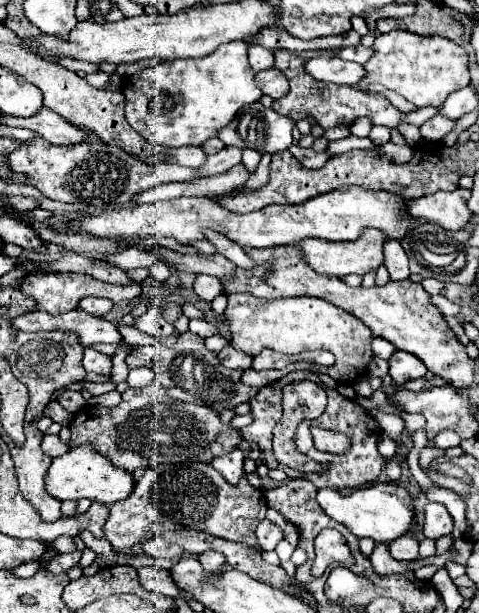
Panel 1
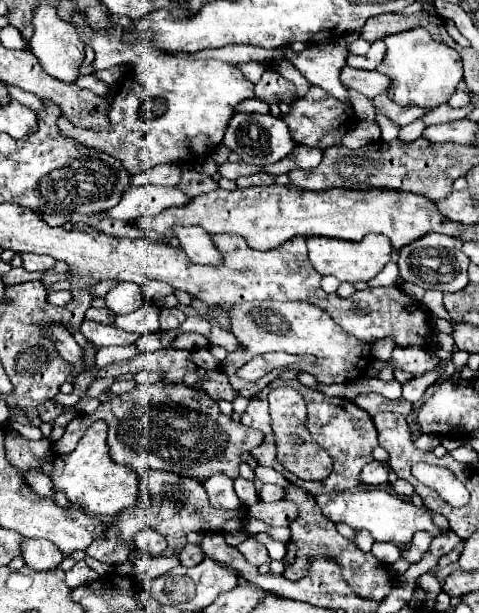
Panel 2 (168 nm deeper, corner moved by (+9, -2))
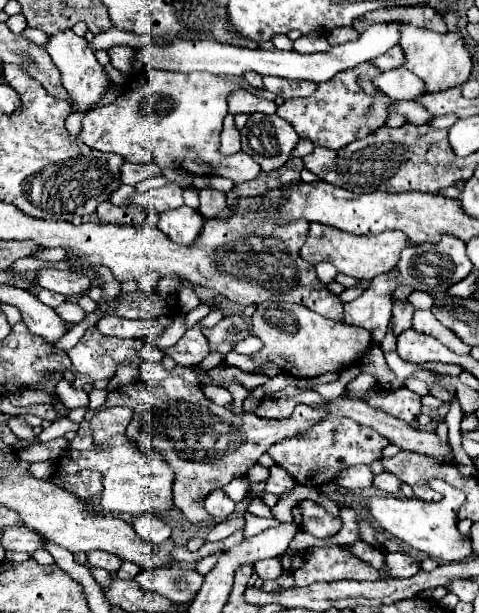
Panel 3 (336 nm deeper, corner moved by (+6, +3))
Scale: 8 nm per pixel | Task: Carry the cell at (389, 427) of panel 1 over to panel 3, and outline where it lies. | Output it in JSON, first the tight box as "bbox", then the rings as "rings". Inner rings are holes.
{"bbox":[334,466,374,490],"rings":[[[352,466],[346,468],[334,482],[338,486],[344,486],[346,490],[362,490],[362,488],[370,488],[374,480],[374,472],[370,466]]]}

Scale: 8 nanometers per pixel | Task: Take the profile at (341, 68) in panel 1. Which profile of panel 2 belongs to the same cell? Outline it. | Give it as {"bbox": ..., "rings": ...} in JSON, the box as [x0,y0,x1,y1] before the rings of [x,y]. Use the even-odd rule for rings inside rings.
{"bbox":[341,67,393,99],"rings":[[[343,67],[341,83],[345,87],[357,89],[367,99],[375,99],[377,95],[389,91],[389,87],[393,85],[393,83],[389,83],[389,77],[381,75],[379,71],[361,71],[361,69],[353,69],[353,67]]]}

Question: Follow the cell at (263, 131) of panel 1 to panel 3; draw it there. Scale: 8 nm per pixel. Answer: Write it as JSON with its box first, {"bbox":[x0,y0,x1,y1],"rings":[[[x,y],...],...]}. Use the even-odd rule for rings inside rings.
{"bbox":[240,114,300,172],"rings":[[[250,114],[246,126],[240,130],[242,152],[250,154],[264,172],[272,172],[290,158],[300,136],[290,122],[272,114]]]}

